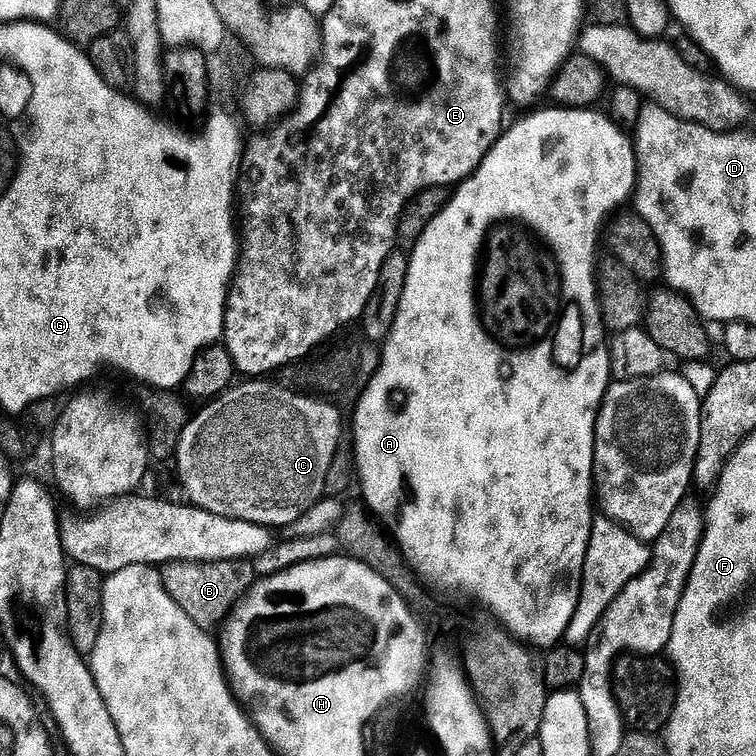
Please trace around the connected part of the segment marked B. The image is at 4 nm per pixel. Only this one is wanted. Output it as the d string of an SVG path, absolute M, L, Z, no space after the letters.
M251 559L213 560L197 562L194 560L176 560L159 569L164 589L186 610L199 628L213 630L241 603L242 597L258 579L258 573Z

